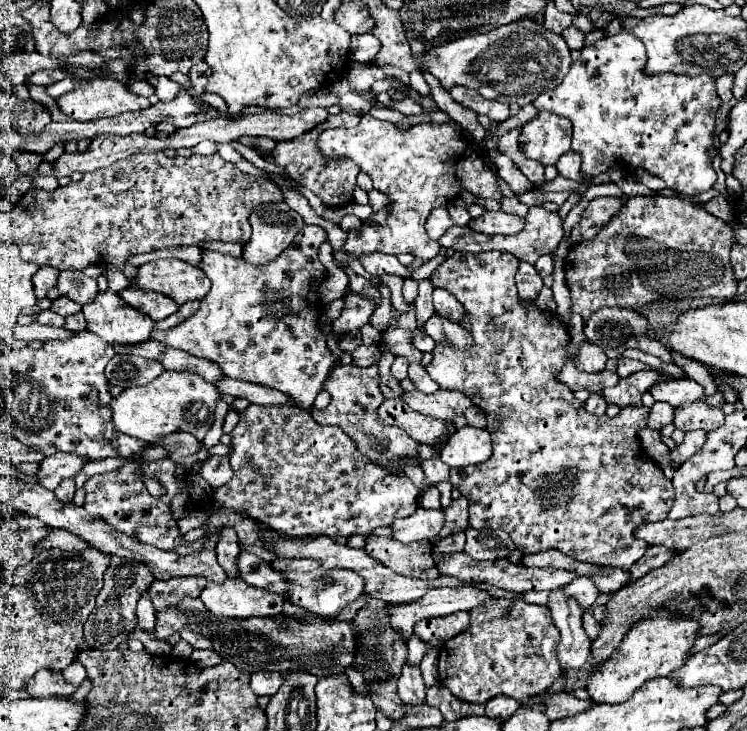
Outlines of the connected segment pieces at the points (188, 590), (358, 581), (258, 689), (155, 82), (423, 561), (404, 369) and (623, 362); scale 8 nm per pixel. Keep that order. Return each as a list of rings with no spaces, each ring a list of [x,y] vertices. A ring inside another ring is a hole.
[[[192,576],[192,578],[170,578],[168,582],[152,582],[148,594],[150,600],[154,602],[156,610],[162,610],[170,604],[180,602],[184,596],[198,598],[200,590],[204,590],[206,578]]]
[[[328,570],[326,576],[316,576],[312,572],[286,572],[282,574],[282,578],[292,586],[292,590],[288,590],[292,604],[324,618],[336,618],[346,604],[350,604],[364,592],[362,578],[352,570]]]
[[[256,672],[256,674],[252,674],[252,680],[250,680],[250,686],[252,686],[254,694],[258,694],[258,696],[276,694],[282,684],[284,684],[284,676],[276,674],[276,672]]]
[[[154,76],[154,78],[150,78],[150,84],[156,88],[156,96],[158,96],[162,102],[172,100],[172,98],[180,92],[180,84],[172,82],[170,78],[158,78],[158,76]]]
[[[366,536],[364,552],[402,576],[412,576],[420,580],[434,580],[440,576],[430,558],[430,542],[402,544],[394,542],[392,538]]]
[[[396,356],[394,364],[392,364],[392,376],[398,380],[404,380],[408,376],[408,360],[402,356]]]
[[[628,358],[618,360],[618,376],[620,378],[626,378],[626,376],[630,376],[634,372],[640,372],[640,370],[648,370],[648,366],[638,362],[638,360],[628,360]]]

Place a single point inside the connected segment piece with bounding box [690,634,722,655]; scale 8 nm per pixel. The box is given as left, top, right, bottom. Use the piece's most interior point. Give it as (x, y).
(702, 642)

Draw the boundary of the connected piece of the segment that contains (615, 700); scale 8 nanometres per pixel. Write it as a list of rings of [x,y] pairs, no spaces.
[[[658,610],[652,618],[634,624],[610,658],[600,662],[600,666],[590,666],[590,676],[586,680],[590,700],[596,704],[620,704],[628,700],[648,680],[668,676],[672,670],[680,668],[686,662],[696,638],[698,622],[688,616],[670,614],[668,610]]]

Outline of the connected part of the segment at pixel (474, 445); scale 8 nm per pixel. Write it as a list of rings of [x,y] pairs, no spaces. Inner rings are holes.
[[[458,428],[442,448],[440,460],[448,466],[468,466],[486,462],[492,454],[492,440],[486,428]]]

